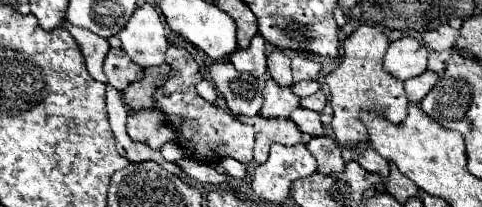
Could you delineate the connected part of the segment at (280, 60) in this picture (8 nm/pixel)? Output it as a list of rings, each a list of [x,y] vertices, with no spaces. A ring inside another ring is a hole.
[[[275,50],[267,56],[267,70],[271,72],[271,76],[275,80],[279,80],[281,86],[291,86],[293,80],[291,80],[291,58],[281,52],[281,50]]]

